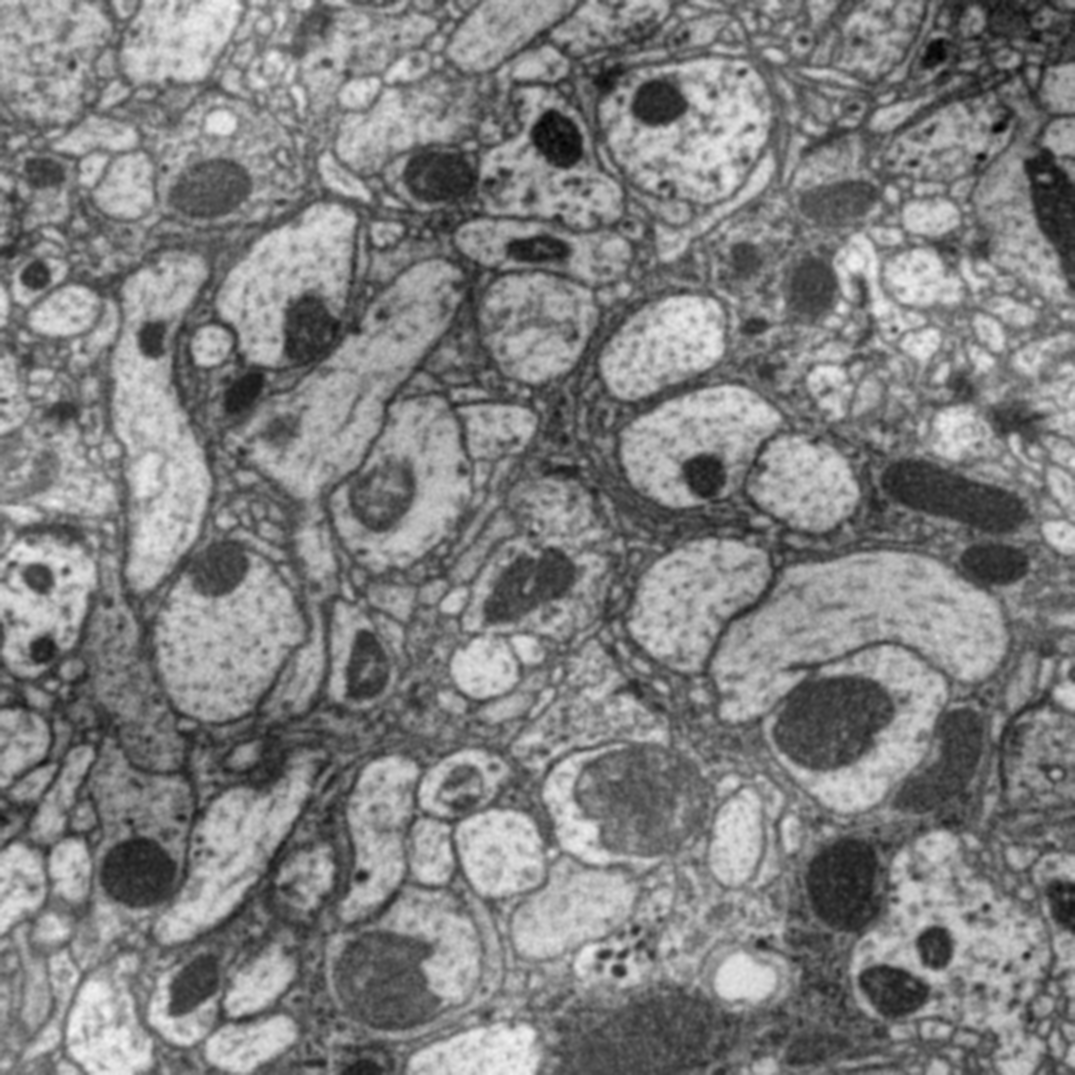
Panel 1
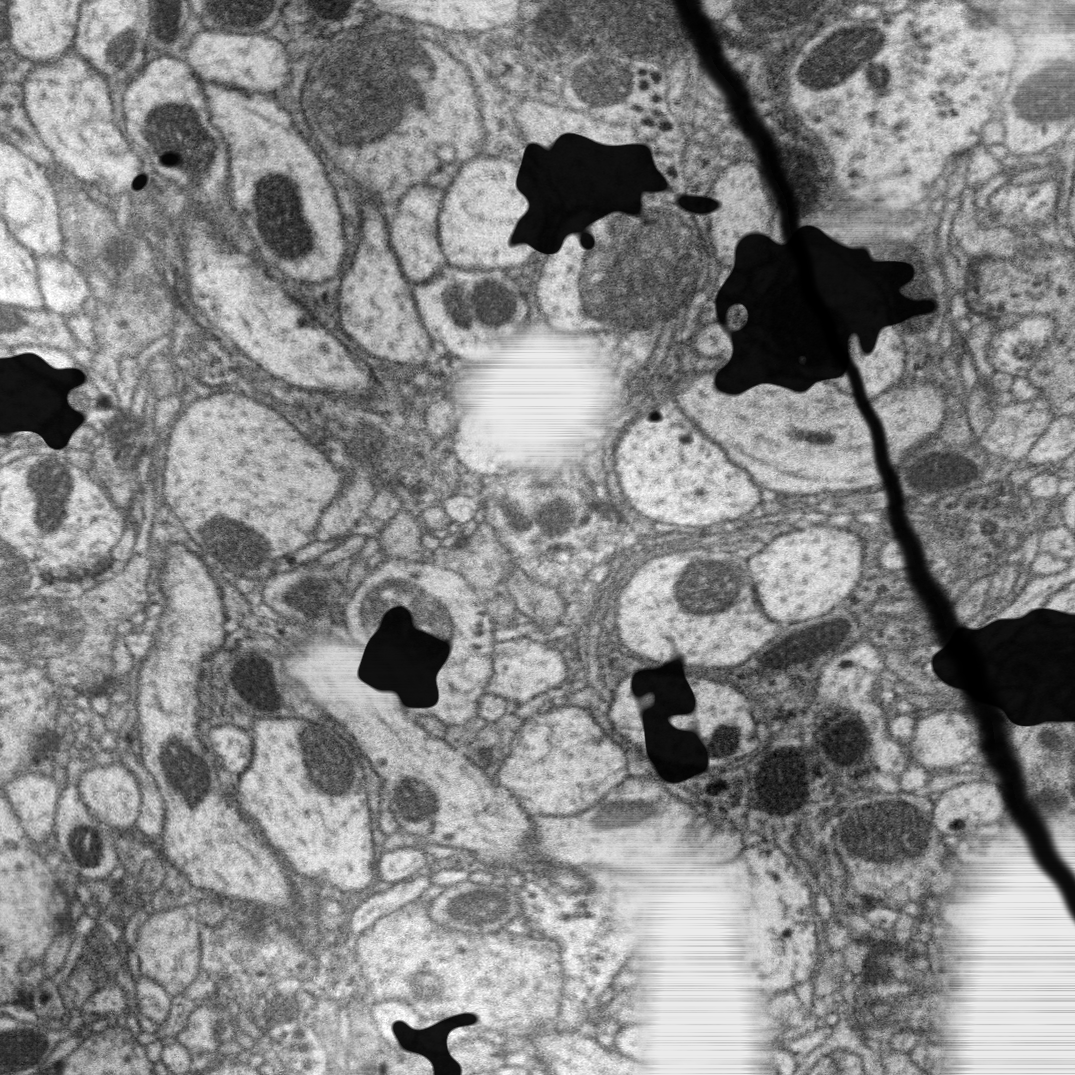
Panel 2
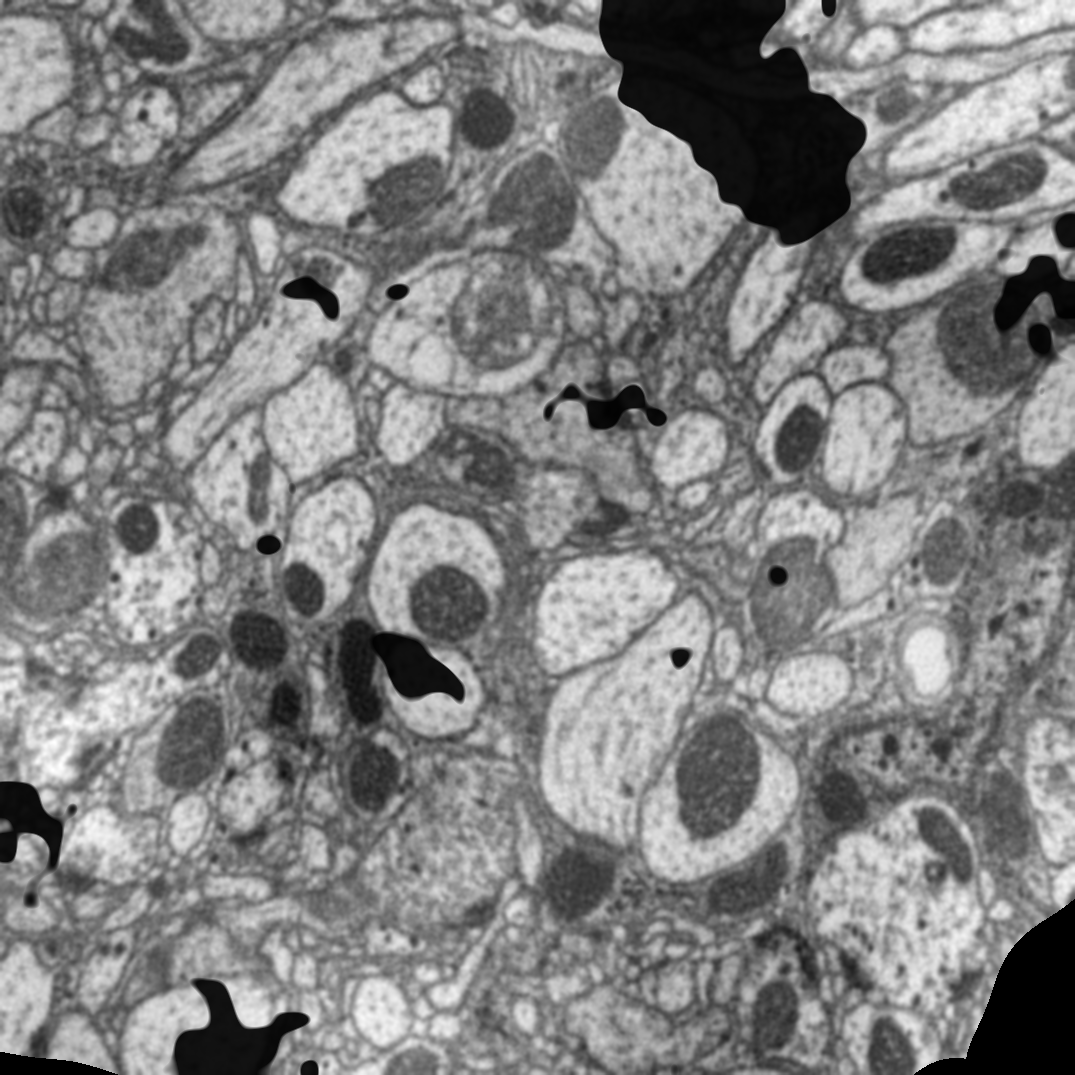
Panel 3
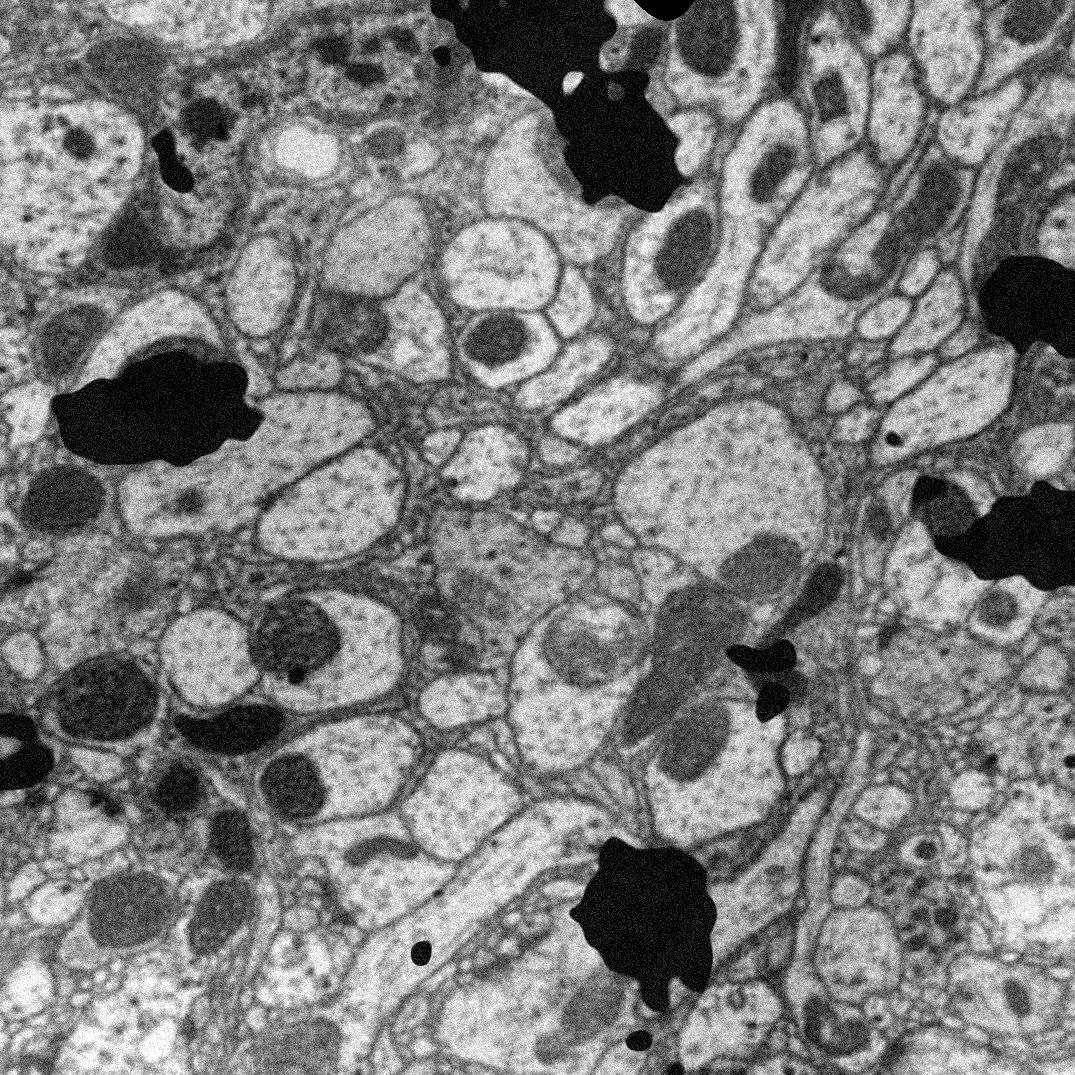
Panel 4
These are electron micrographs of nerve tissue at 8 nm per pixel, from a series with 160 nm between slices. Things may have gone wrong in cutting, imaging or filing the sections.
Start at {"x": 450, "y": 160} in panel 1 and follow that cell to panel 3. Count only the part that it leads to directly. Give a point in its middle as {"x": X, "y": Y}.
{"x": 206, "y": 332}

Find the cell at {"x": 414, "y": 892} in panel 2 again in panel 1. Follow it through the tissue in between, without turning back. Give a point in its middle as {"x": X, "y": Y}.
{"x": 337, "y": 179}

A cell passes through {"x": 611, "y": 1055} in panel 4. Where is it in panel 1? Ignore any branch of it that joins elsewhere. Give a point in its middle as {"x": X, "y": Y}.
{"x": 358, "y": 93}

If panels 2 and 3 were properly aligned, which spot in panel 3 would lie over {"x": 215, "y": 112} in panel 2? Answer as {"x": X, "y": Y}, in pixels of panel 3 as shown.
{"x": 1025, "y": 210}

